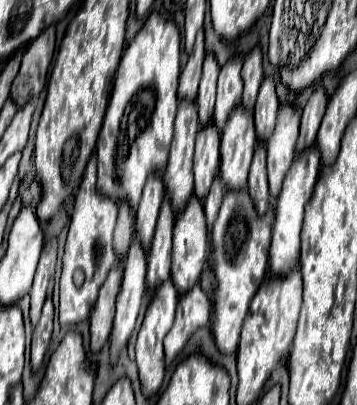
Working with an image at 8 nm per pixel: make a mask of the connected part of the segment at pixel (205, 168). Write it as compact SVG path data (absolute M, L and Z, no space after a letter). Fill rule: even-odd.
M209 124L199 130L197 146L195 146L195 196L205 200L209 194L209 186L219 172L219 130L215 124Z

